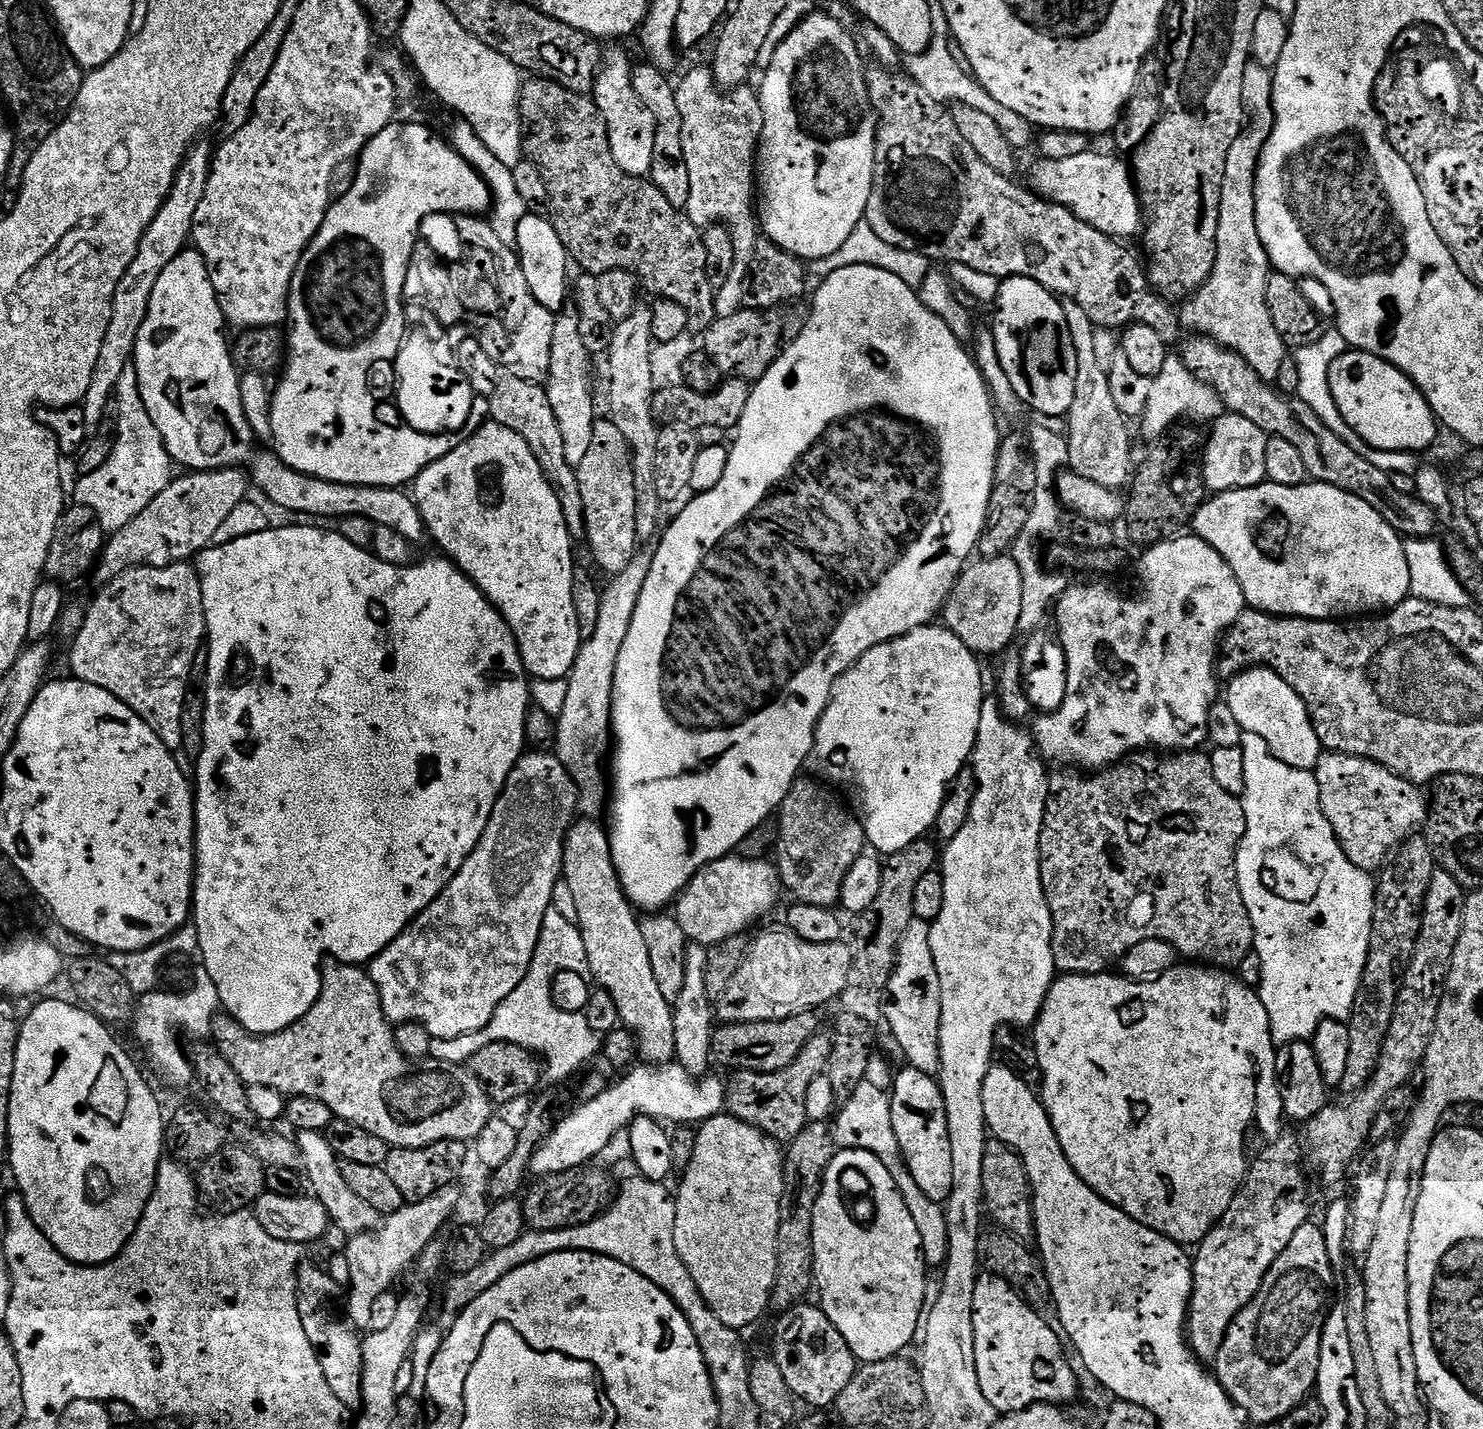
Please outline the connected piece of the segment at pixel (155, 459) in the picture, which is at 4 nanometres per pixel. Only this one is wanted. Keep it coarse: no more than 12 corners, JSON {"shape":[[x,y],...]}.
{"shape":[[134,372],[114,395],[116,440],[73,499],[106,534],[174,478]]}

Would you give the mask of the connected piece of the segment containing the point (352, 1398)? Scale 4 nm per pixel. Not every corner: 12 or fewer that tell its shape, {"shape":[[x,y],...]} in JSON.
{"shape":[[301,1263],[296,1297],[322,1375],[345,1410],[362,1398],[361,1333],[336,1317],[341,1285]]}

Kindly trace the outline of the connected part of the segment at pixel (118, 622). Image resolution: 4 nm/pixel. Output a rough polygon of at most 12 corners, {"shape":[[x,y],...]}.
{"shape":[[188,562],[99,590],[71,675],[173,754],[208,631]]}

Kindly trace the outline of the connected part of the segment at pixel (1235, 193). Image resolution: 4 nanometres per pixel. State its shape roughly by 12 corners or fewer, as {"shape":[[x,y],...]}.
{"shape":[[1273,69],[1242,74],[1214,270],[1185,329],[1269,382],[1286,345],[1266,302],[1256,171],[1276,121]]}

